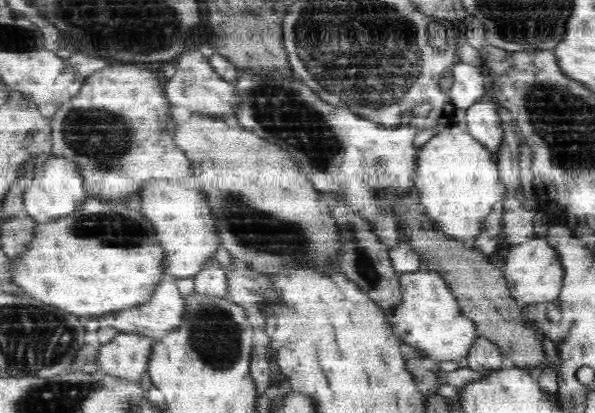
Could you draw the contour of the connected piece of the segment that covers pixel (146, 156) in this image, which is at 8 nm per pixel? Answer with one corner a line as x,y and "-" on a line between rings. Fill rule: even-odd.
107,64
87,76
74,99
59,105
51,123
52,153
76,163
86,180
88,195
123,199
140,193
142,187
154,179
184,179
192,175
192,161
174,143
176,119
168,115
173,105
168,101
165,83
166,80
156,71
136,67
136,64

